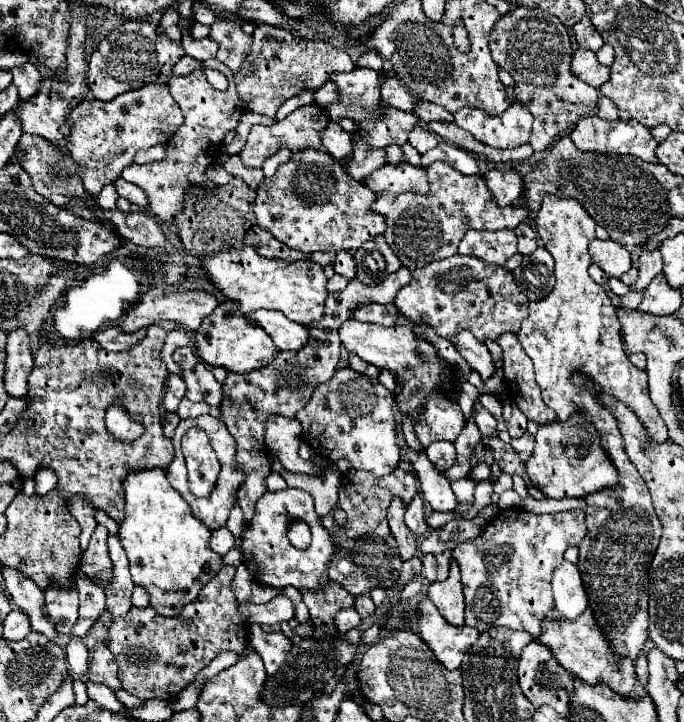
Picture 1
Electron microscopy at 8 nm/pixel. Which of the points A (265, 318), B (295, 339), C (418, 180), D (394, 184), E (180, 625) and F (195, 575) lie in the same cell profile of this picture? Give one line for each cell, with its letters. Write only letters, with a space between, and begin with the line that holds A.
A B
C D
E
F

